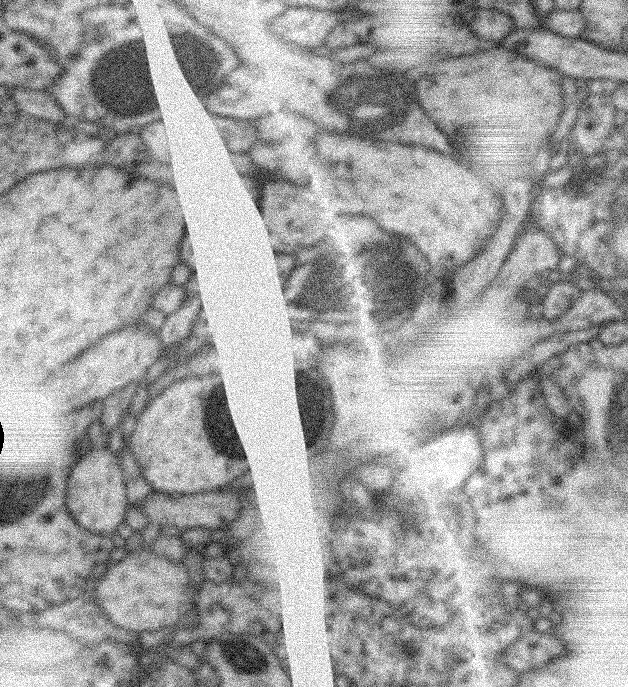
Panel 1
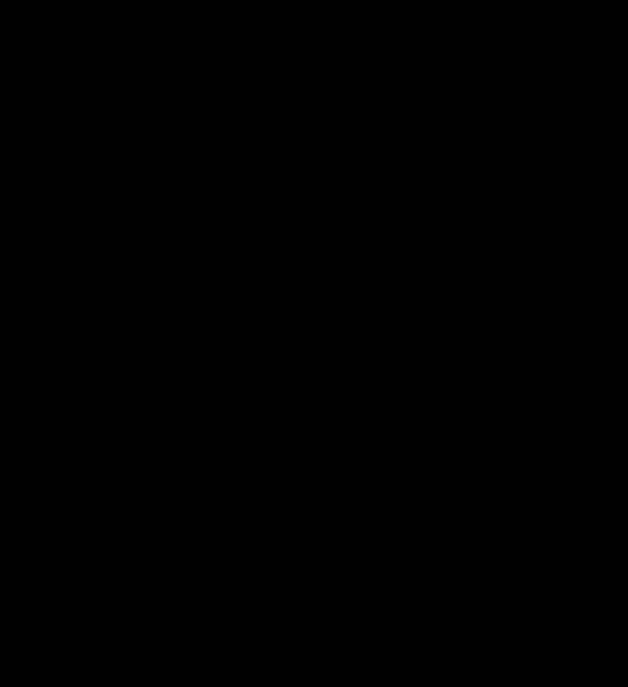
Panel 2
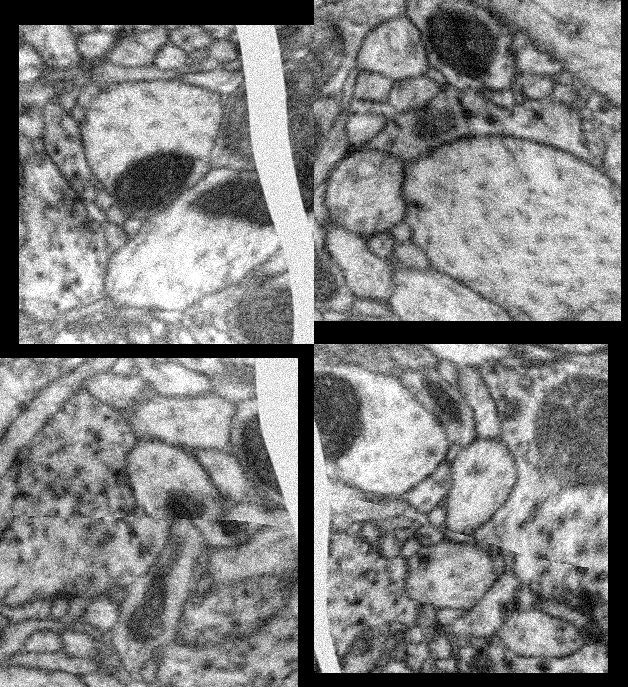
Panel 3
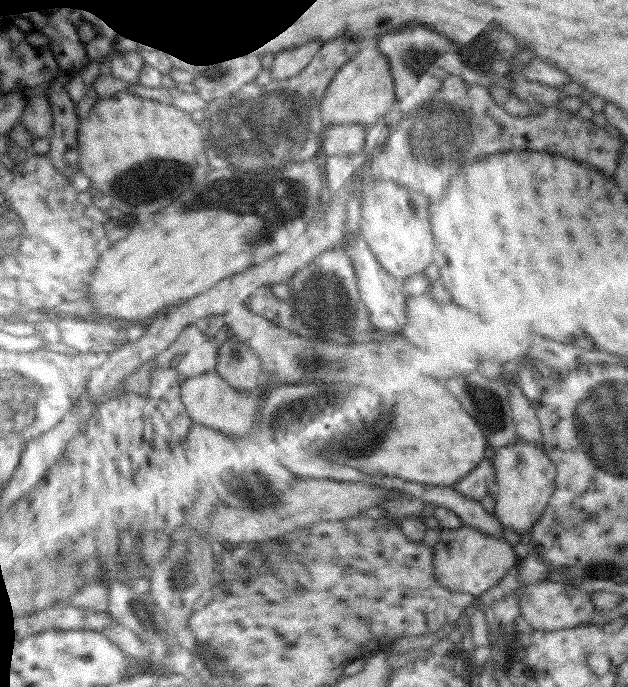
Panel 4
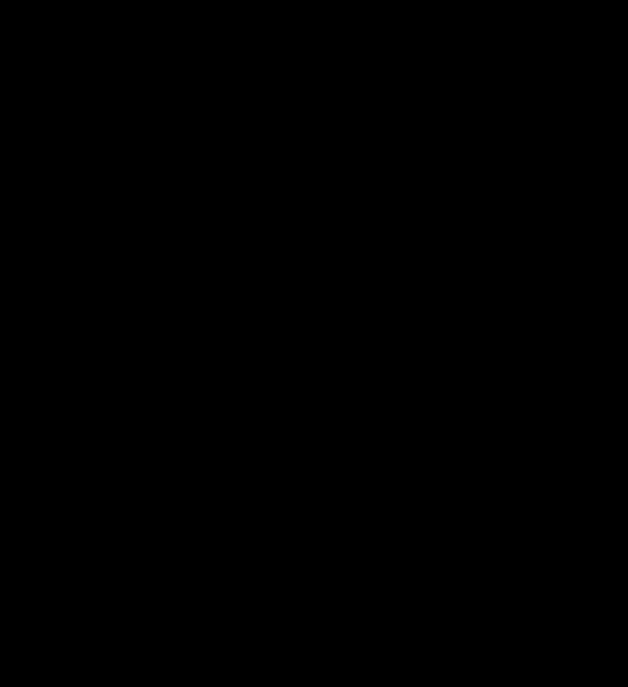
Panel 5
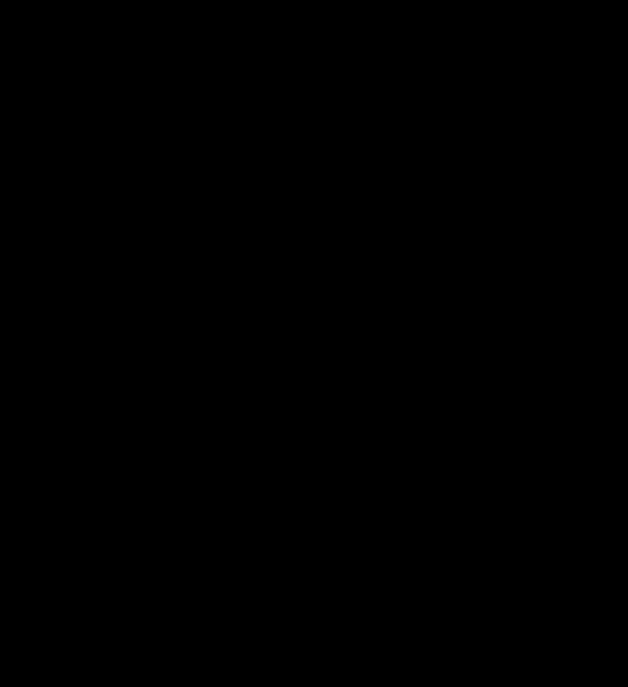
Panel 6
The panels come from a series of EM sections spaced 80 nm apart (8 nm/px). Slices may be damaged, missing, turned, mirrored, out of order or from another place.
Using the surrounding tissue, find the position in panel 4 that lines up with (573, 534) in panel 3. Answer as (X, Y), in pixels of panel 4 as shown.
(627, 521)

